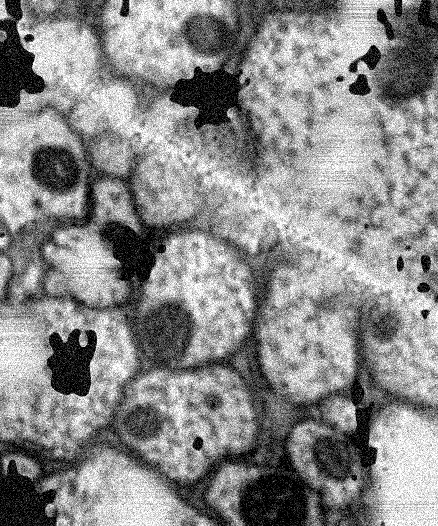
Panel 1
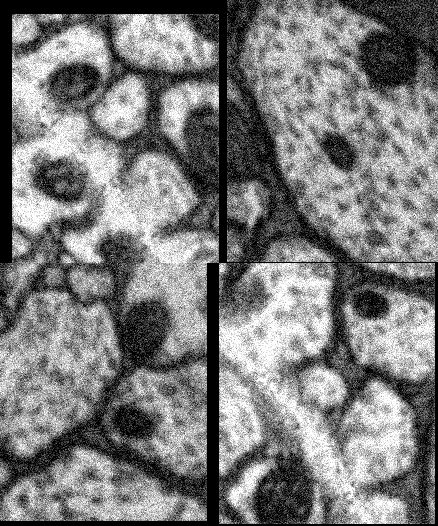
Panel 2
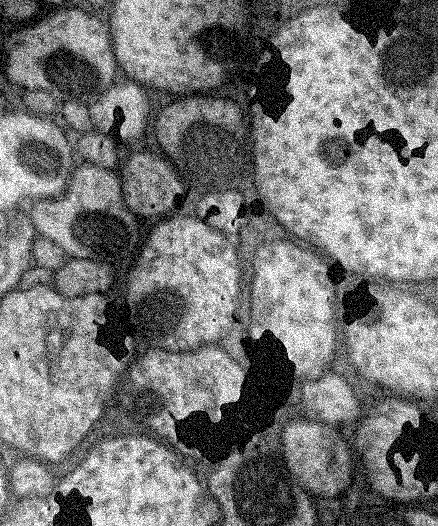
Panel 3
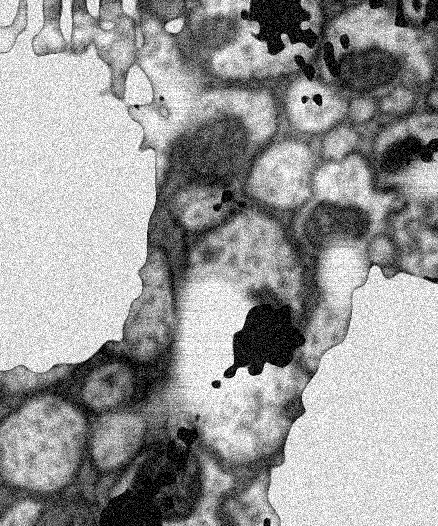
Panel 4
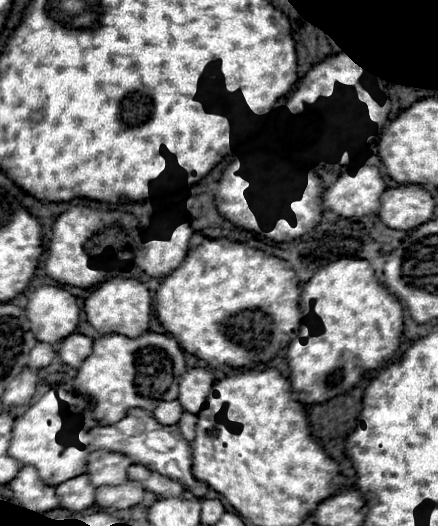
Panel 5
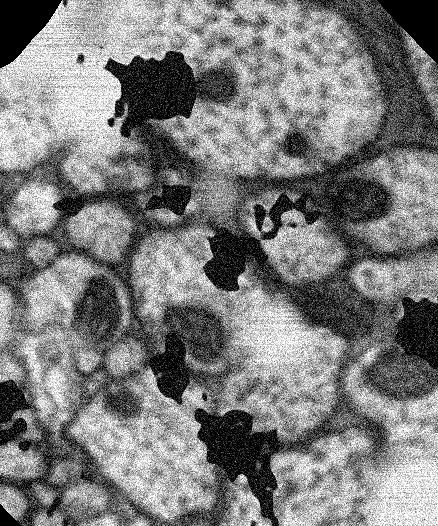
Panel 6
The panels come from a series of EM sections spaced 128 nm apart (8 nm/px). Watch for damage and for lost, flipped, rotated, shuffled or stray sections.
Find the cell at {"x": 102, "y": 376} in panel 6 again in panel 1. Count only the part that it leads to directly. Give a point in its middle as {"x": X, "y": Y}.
{"x": 56, "y": 283}

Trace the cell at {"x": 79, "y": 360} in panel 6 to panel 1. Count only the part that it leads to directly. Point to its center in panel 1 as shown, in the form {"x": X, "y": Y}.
{"x": 60, "y": 258}

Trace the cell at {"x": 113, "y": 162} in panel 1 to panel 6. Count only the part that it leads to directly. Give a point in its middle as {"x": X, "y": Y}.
{"x": 40, "y": 253}

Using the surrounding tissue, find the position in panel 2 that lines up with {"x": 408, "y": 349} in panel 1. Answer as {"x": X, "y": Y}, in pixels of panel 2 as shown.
{"x": 395, "y": 331}

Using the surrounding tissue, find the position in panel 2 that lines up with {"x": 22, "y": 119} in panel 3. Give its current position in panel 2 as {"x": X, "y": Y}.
{"x": 40, "y": 142}

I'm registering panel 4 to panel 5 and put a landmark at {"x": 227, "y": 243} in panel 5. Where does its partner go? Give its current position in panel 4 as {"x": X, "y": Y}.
{"x": 186, "y": 264}

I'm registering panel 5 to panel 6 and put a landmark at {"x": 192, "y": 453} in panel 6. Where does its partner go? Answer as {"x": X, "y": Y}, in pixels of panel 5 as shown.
{"x": 281, "y": 447}

